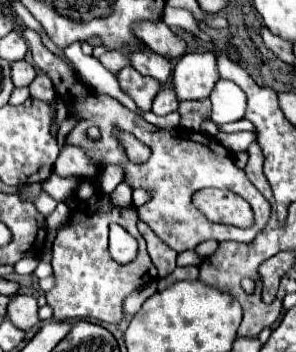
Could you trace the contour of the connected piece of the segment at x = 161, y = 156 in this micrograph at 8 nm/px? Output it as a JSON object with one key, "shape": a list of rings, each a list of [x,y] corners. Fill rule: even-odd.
{"shape":[[[24,30],[24,38],[32,50],[34,64],[52,78],[58,96],[68,106],[68,112],[80,116],[76,128],[68,134],[66,140],[70,144],[84,148],[96,166],[122,164],[126,168],[126,182],[128,184],[152,190],[152,200],[140,208],[140,220],[146,222],[152,228],[152,232],[166,246],[170,246],[176,252],[184,252],[184,250],[194,250],[198,244],[202,244],[206,240],[252,242],[254,236],[266,226],[266,222],[270,218],[270,204],[252,186],[252,182],[248,180],[244,170],[240,170],[234,164],[232,154],[216,138],[204,136],[202,132],[188,132],[184,128],[164,130],[154,124],[148,124],[140,114],[130,112],[118,100],[90,92],[76,78],[76,74],[42,44],[40,36],[34,30]],[[88,126],[98,126],[102,130],[100,140],[94,142],[94,140],[88,140],[88,136],[84,136]],[[118,130],[130,132],[136,140],[140,140],[142,144],[146,144],[150,148],[150,158],[144,164],[134,164],[128,160],[128,156],[122,148],[122,142],[118,138]],[[202,188],[228,188],[234,194],[242,196],[254,212],[254,224],[250,228],[236,228],[236,226],[228,224],[210,222],[192,203],[194,190],[202,190]]]}

